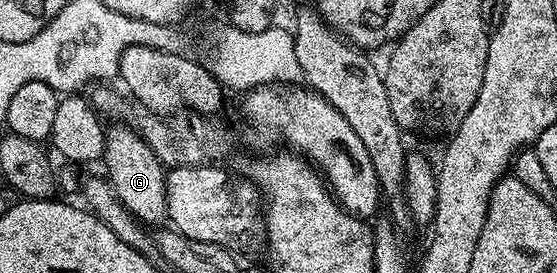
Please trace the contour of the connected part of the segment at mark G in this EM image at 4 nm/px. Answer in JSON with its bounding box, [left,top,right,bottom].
[104,124,169,224]

